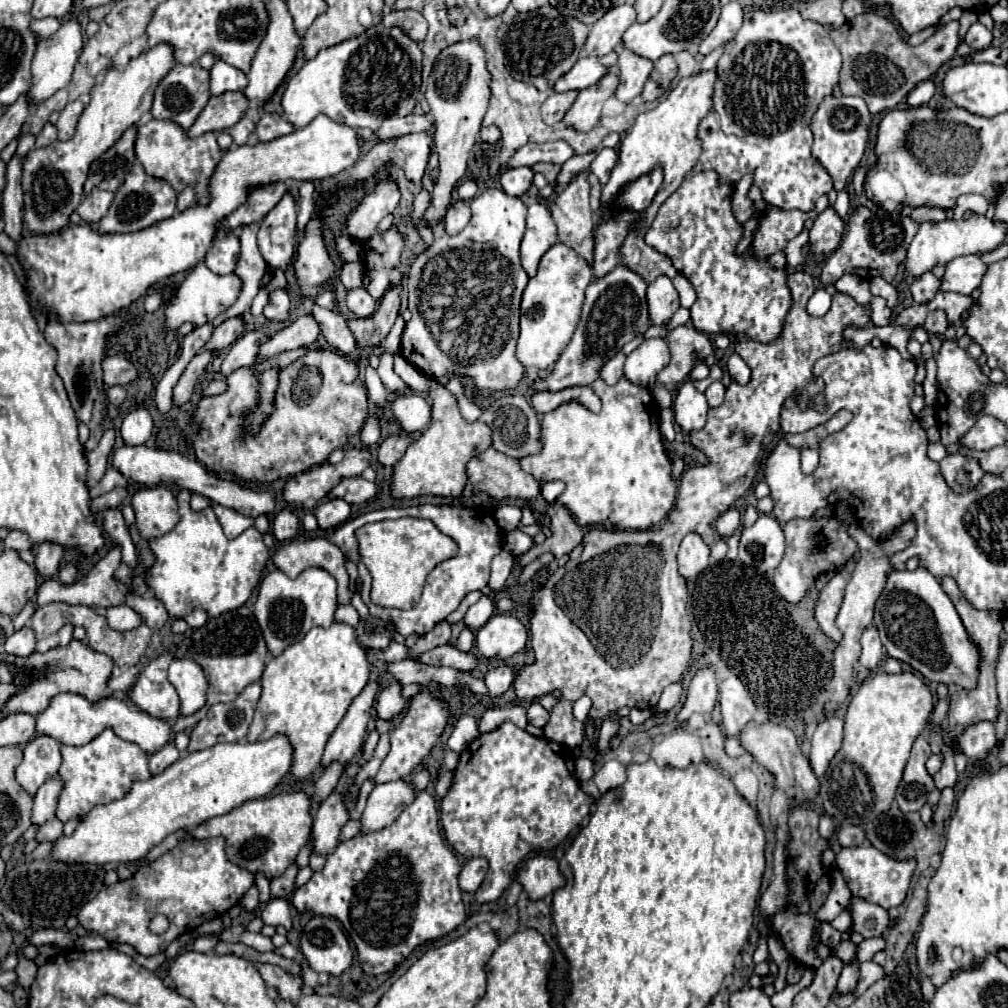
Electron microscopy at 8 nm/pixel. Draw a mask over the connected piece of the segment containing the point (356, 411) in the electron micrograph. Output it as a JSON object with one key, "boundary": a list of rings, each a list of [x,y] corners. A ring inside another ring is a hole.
{"boundary":[[[309,349],[305,357],[301,357],[289,367],[283,367],[279,373],[279,385],[275,389],[273,413],[263,421],[263,427],[257,435],[251,435],[245,427],[247,411],[253,411],[259,403],[259,377],[255,375],[257,363],[231,373],[225,379],[225,393],[215,397],[203,397],[195,407],[195,421],[201,427],[197,437],[193,439],[197,461],[203,463],[211,473],[231,471],[237,479],[253,483],[271,483],[279,477],[291,477],[307,471],[313,465],[325,463],[335,449],[343,449],[347,441],[361,431],[367,419],[367,391],[359,379],[357,366],[360,352],[348,356],[337,349]]]}

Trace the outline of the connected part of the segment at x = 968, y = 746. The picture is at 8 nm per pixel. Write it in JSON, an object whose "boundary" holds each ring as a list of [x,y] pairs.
{"boundary":[[[979,721],[965,729],[965,733],[957,741],[949,741],[953,749],[961,749],[969,759],[987,759],[999,747],[999,739],[995,735],[995,723]]]}

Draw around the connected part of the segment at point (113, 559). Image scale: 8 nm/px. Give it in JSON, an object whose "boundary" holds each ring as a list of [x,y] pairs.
{"boundary":[[[115,545],[93,565],[93,569],[85,575],[85,579],[75,581],[73,585],[63,585],[51,577],[45,579],[43,585],[39,585],[39,589],[37,589],[37,605],[45,605],[45,603],[53,603],[53,601],[63,601],[63,603],[71,603],[71,605],[99,605],[99,607],[121,605],[125,601],[125,595],[129,593],[129,589],[113,577],[119,563],[121,563],[121,549]]]}

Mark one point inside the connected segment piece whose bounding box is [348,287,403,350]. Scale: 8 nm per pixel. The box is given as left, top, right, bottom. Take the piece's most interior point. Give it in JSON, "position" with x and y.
{"position":[369,332]}

